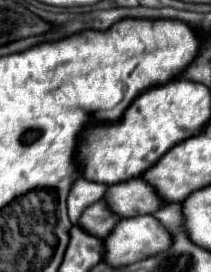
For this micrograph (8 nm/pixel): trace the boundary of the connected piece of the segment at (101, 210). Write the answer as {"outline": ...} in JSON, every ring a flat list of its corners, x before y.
{"outline":[[99,200,99,202,95,202,93,206,89,206,89,208,81,214,77,226,81,226,81,228,83,228,87,234,91,234,91,236,105,238,105,236,115,228,117,222,119,222,119,218,113,216,113,212,107,210,107,206,105,206,103,200]]}

